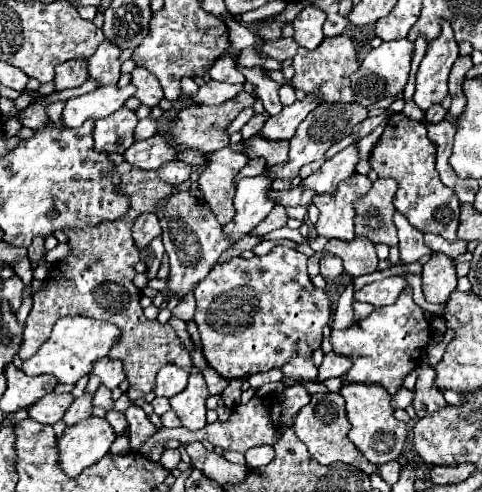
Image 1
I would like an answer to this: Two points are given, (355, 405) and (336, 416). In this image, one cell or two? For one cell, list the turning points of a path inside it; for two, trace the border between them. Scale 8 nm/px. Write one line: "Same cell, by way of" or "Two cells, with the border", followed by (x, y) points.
Two cells, with the border (340, 393), (345, 399), (347, 418), (351, 423), (351, 429), (348, 433), (350, 441), (354, 443), (360, 450), (360, 453), (370, 463), (379, 466)

